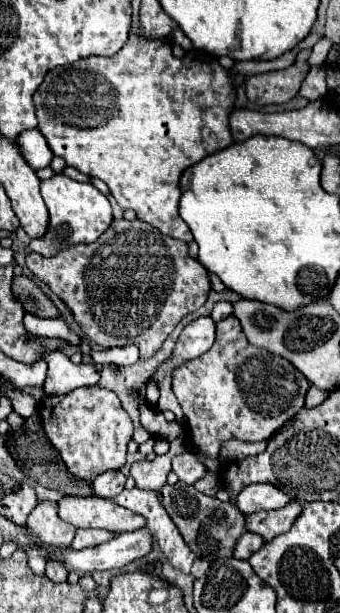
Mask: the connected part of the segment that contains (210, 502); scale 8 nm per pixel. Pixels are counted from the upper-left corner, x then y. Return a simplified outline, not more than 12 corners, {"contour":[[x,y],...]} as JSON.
{"contour":[[185,482],[157,490],[187,546],[229,558],[245,532],[237,506]]}

